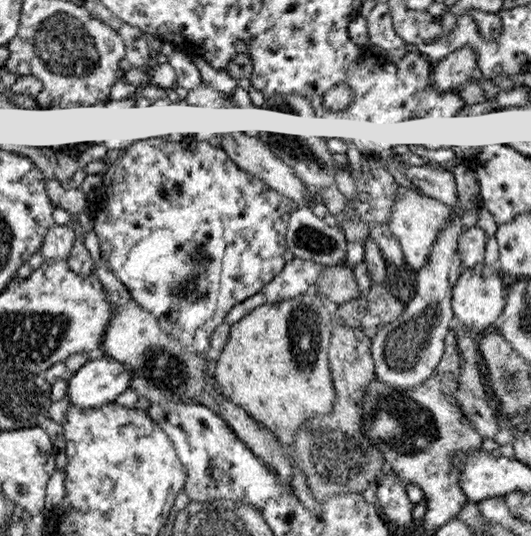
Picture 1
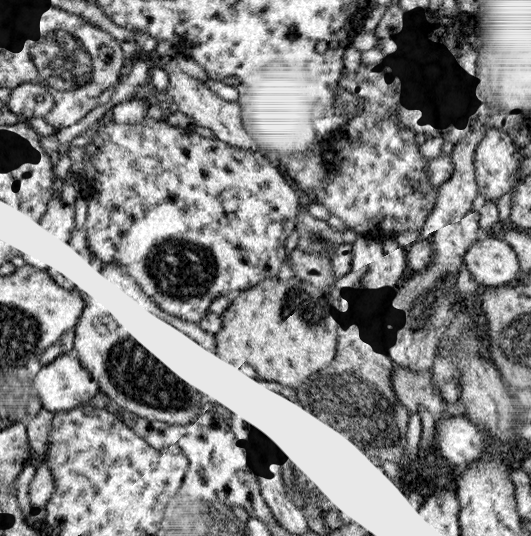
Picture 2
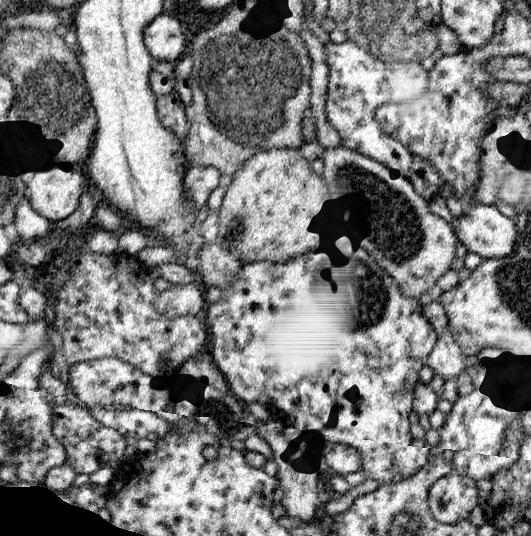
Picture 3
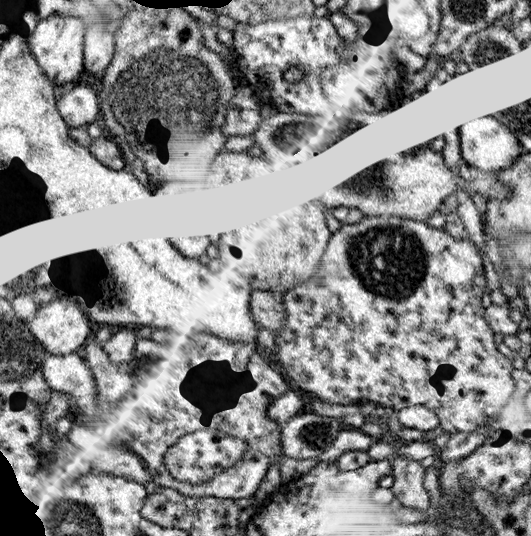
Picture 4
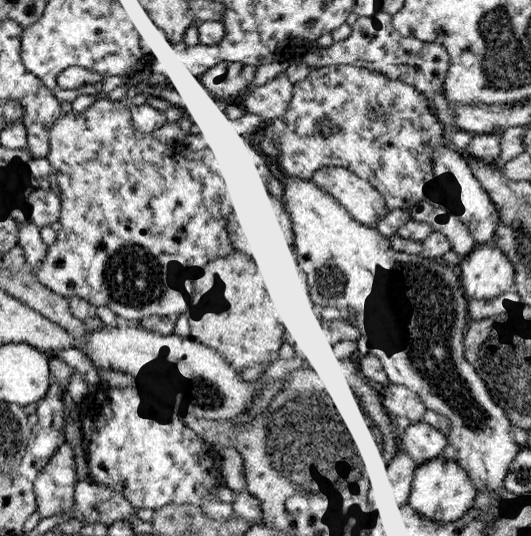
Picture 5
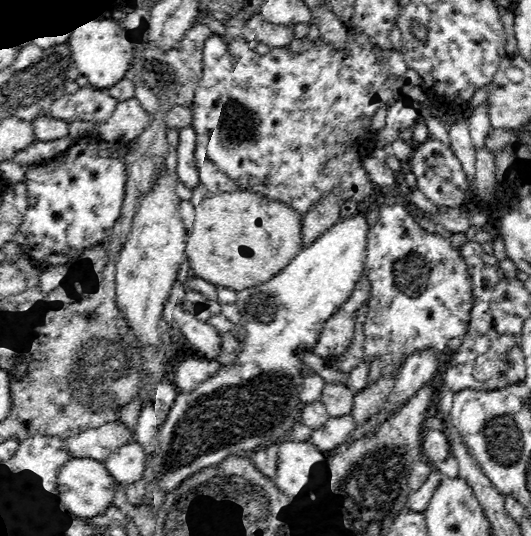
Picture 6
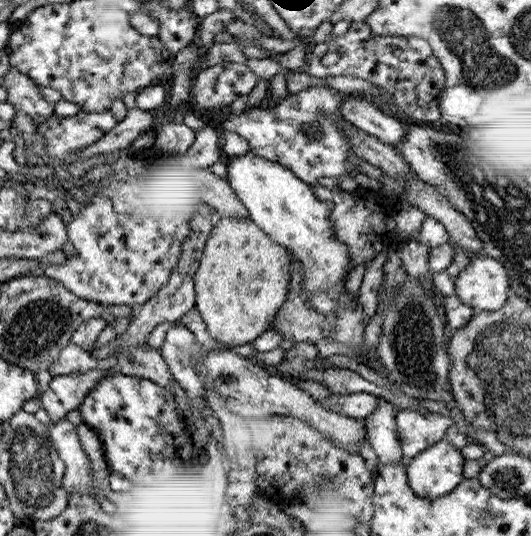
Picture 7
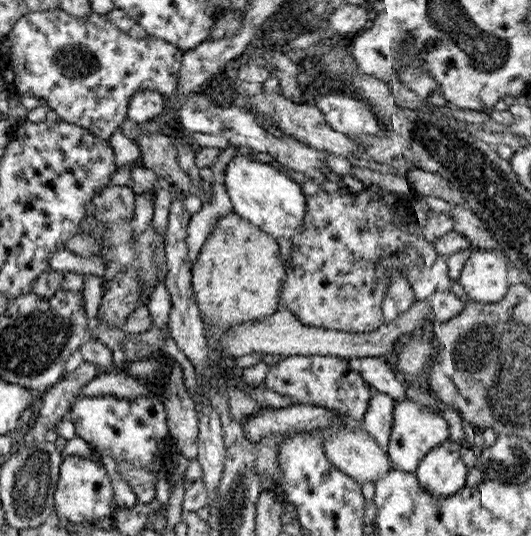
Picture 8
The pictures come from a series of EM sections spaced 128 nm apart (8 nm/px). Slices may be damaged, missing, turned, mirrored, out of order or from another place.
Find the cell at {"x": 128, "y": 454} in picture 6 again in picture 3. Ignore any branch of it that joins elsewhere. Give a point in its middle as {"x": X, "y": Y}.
{"x": 164, "y": 37}

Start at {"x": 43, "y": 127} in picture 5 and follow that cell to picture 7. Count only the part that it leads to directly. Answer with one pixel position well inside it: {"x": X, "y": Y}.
{"x": 22, "y": 93}

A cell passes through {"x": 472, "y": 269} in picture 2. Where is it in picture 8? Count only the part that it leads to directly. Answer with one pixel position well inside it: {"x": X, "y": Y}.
{"x": 484, "y": 278}

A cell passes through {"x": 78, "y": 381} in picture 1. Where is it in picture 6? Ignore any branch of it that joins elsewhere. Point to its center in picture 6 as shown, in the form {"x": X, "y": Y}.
{"x": 100, "y": 48}

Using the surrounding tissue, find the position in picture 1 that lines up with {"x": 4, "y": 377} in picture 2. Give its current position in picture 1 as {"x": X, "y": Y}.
{"x": 16, "y": 386}

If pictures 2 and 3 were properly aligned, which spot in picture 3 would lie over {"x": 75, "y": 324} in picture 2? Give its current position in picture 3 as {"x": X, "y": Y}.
{"x": 440, "y": 280}

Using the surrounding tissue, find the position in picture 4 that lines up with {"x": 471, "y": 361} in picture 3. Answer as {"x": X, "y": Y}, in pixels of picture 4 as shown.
{"x": 514, "y": 270}

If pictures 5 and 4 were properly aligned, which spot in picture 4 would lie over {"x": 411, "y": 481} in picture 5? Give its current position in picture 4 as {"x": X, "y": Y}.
{"x": 87, "y": 73}

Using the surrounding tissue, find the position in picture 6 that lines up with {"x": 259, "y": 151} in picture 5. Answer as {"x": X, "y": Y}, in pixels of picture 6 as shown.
{"x": 373, "y": 214}

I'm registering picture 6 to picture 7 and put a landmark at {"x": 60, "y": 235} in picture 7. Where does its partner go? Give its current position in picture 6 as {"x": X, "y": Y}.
{"x": 259, "y": 47}

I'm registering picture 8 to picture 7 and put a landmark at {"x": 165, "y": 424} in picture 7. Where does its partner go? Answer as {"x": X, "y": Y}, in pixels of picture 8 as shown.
{"x": 167, "y": 436}

